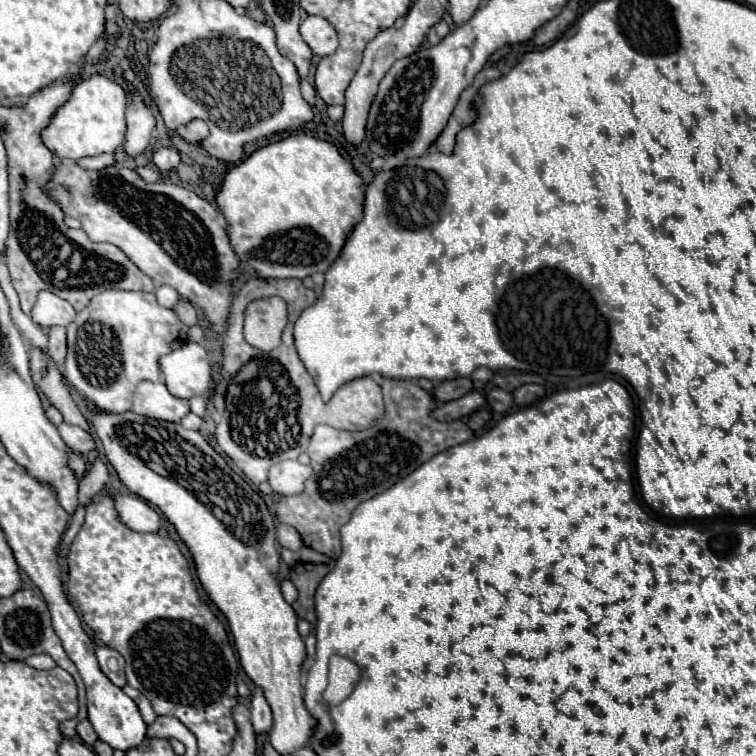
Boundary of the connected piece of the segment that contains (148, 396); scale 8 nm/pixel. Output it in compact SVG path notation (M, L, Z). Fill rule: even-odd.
M141 381L137 385L131 411L159 421L179 423L189 413L189 401L171 397L171 393L167 393L167 387L161 381Z

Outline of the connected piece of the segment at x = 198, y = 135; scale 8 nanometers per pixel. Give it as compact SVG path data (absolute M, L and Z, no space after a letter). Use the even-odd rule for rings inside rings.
M191 121L189 125L183 125L177 129L177 135L191 143L191 145L199 145L207 135L209 135L209 127L205 121Z

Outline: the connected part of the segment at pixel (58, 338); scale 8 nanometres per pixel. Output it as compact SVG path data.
M65 327L49 329L47 339L49 339L47 351L49 351L51 359L57 363L57 367L61 369L61 367L63 367L63 361L65 361L65 353L67 353L67 335L65 335Z

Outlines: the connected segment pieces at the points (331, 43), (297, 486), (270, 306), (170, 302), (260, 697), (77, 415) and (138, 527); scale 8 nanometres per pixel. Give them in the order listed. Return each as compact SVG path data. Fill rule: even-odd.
M305 17L305 21L301 21L301 37L319 57L327 57L337 49L337 33L323 17Z
M281 461L269 469L269 485L279 495L301 495L311 473L311 465L303 465L299 461Z
M281 297L255 299L245 309L243 337L251 347L269 353L279 345L285 323L287 305Z
M167 285L159 287L159 289L155 291L155 295L157 295L157 301L159 301L163 307L169 307L169 309L173 309L173 307L177 305L177 301L179 301L179 293L177 293L175 289L167 287Z
M255 687L251 695L251 723L259 735L267 735L271 731L271 709L269 703L265 701L265 695L259 687Z
M49 359L49 373L39 381L39 387L43 389L43 393L47 395L47 399L63 413L65 421L71 425L79 425L83 429L89 431L89 425L85 421L85 417L81 415L81 411L77 409L75 401L71 399L71 393L67 389L67 385L63 383L63 377L59 373L59 369L55 367L55 363Z
M115 497L115 509L119 519L133 531L157 533L161 529L159 513L141 497Z

